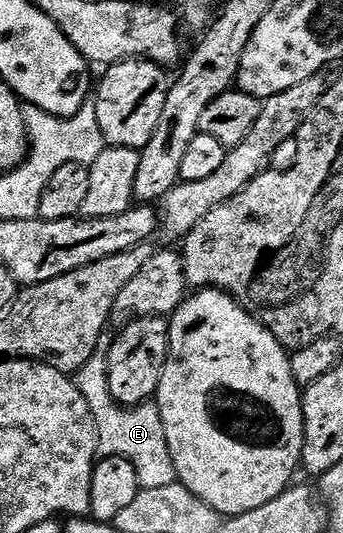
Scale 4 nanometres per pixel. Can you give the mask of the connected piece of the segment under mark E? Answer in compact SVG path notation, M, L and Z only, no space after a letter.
M96 350L86 366L79 369L77 383L85 402L89 402L89 410L95 419L99 435L98 455L120 456L133 462L140 489L161 490L161 486L176 483L175 463L171 457L169 442L165 438L165 426L161 422L158 403L138 404L136 408L125 408L118 404L109 390L107 353L103 350Z

